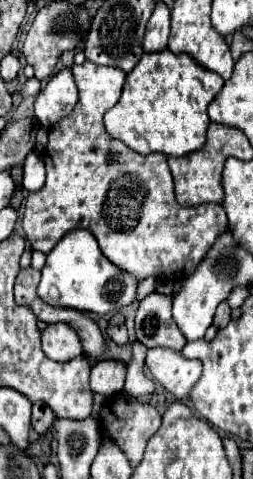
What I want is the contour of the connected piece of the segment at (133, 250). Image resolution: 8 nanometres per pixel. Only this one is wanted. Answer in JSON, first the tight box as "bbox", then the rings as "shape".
{"bbox":[23,61,227,281],"shape":[[[91,61],[83,65],[73,65],[73,77],[79,91],[79,101],[71,115],[49,129],[49,143],[43,155],[47,167],[47,181],[39,193],[27,197],[25,215],[23,215],[23,229],[31,247],[41,253],[49,253],[59,237],[69,233],[69,229],[87,229],[95,235],[103,255],[127,269],[127,273],[135,273],[139,281],[149,275],[161,275],[163,281],[177,281],[183,273],[189,273],[211,249],[219,231],[227,227],[225,209],[217,203],[203,203],[197,207],[183,207],[175,201],[173,195],[173,177],[167,167],[167,157],[163,153],[139,155],[129,149],[119,139],[111,139],[103,127],[103,115],[119,101],[125,71],[117,67],[99,67]]]}

